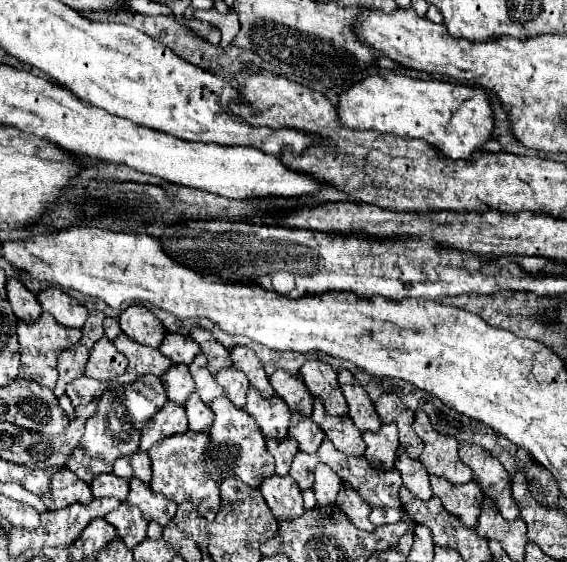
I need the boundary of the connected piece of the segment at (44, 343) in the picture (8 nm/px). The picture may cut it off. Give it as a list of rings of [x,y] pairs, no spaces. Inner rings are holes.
[[[41,314],[39,322],[17,322],[17,336],[21,344],[21,368],[19,376],[27,380],[35,380],[41,386],[53,388],[57,382],[57,354],[69,346],[75,346],[81,338],[81,330],[59,326],[51,314]]]

